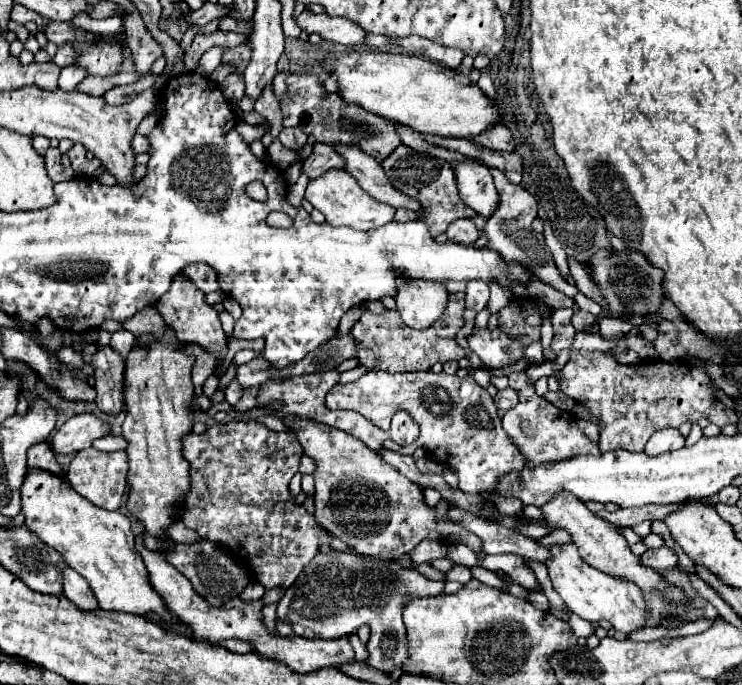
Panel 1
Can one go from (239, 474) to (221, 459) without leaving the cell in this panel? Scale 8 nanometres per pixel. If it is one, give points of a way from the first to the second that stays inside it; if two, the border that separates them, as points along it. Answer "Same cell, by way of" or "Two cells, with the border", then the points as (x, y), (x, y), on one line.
Same cell, by way of (235, 461)

